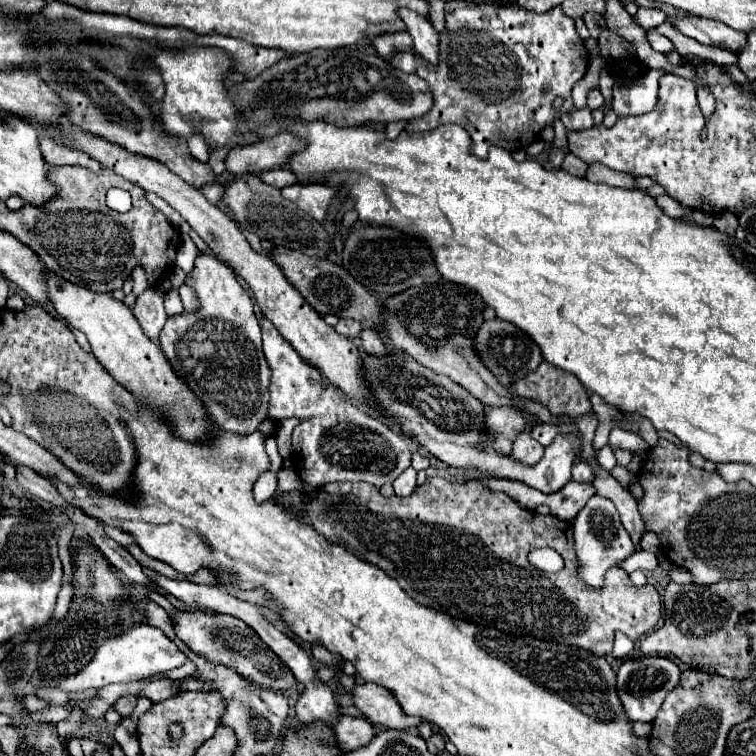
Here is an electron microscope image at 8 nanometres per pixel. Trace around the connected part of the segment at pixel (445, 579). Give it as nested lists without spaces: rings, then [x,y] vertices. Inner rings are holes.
[[[429,477],[423,485],[417,485],[413,495],[409,497],[389,497],[385,499],[379,489],[371,483],[327,483],[323,487],[319,487],[319,493],[311,499],[311,503],[307,503],[301,511],[303,519],[313,525],[319,533],[325,533],[327,539],[331,539],[333,543],[341,543],[345,545],[349,551],[357,553],[357,557],[381,567],[385,573],[389,573],[391,577],[395,577],[399,581],[399,585],[419,603],[423,603],[425,607],[431,607],[431,609],[437,609],[437,611],[445,611],[453,617],[459,617],[459,619],[465,619],[465,621],[471,621],[471,623],[477,623],[477,625],[487,625],[487,627],[497,627],[505,633],[519,633],[519,635],[531,635],[531,637],[539,637],[539,639],[549,639],[549,641],[563,641],[567,645],[575,645],[575,647],[583,647],[583,649],[591,649],[593,653],[599,653],[599,655],[611,655],[611,649],[613,649],[613,639],[615,639],[615,633],[625,633],[629,639],[639,639],[641,635],[653,631],[653,627],[657,625],[657,621],[661,619],[661,595],[657,593],[657,589],[653,585],[641,585],[641,587],[635,587],[629,579],[629,575],[621,569],[621,567],[615,567],[611,571],[607,571],[607,585],[605,589],[591,589],[587,585],[583,585],[583,581],[579,581],[577,577],[577,561],[575,561],[575,549],[573,549],[573,525],[569,521],[561,521],[553,515],[539,515],[535,511],[529,511],[529,509],[523,509],[519,507],[509,495],[505,493],[499,493],[499,491],[491,491],[487,489],[487,485],[481,481],[481,479],[469,479],[469,481],[447,481],[443,477]],[[537,547],[551,547],[555,549],[563,561],[565,561],[565,567],[559,571],[559,573],[545,573],[541,569],[535,569],[527,555],[531,549],[537,549]]]

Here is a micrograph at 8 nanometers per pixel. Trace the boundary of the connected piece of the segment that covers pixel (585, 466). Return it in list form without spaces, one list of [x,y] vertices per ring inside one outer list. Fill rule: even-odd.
[[[585,461],[575,462],[573,464],[571,474],[572,479],[575,479],[575,481],[583,481],[583,483],[593,481],[593,467]]]

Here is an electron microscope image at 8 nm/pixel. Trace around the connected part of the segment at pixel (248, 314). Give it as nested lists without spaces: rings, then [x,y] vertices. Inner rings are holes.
[[[211,255],[197,257],[195,269],[185,277],[185,285],[189,285],[195,291],[199,309],[193,313],[183,311],[167,319],[159,335],[161,351],[165,353],[177,377],[183,379],[195,393],[195,397],[203,403],[209,419],[217,427],[233,433],[253,433],[257,425],[269,417],[267,405],[269,405],[269,377],[271,377],[271,369],[267,365],[261,347],[261,327],[253,311],[253,301],[249,293],[235,279],[235,273],[225,263],[221,263],[217,257]]]

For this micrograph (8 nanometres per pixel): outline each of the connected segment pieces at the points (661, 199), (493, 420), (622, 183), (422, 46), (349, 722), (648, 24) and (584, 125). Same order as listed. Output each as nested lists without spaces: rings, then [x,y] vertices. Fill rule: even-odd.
[[[659,195],[655,201],[657,201],[657,205],[659,205],[659,207],[661,207],[661,209],[663,209],[663,211],[672,218],[689,215],[689,213],[693,211],[693,209],[689,209],[687,207],[679,207],[679,203],[675,203],[669,195]]]
[[[485,407],[485,427],[487,435],[495,439],[495,451],[511,453],[511,443],[517,433],[527,425],[527,419],[513,407]]]
[[[601,163],[589,165],[587,179],[597,181],[597,183],[609,183],[609,185],[615,185],[615,187],[627,187],[627,189],[635,187],[635,177],[617,173],[617,171],[613,171],[613,169],[609,169],[609,167],[601,165]]]
[[[399,9],[399,17],[403,17],[407,33],[413,37],[413,49],[429,63],[435,63],[439,33],[433,29],[429,17],[423,17],[409,9]]]
[[[341,715],[335,721],[333,733],[335,733],[335,739],[337,739],[337,747],[341,751],[359,749],[359,747],[367,745],[375,735],[369,721],[359,719],[359,717],[349,717],[349,715]]]
[[[639,9],[635,15],[635,21],[639,27],[649,31],[649,29],[655,29],[657,25],[661,25],[665,21],[665,13],[659,9]]]
[[[589,107],[573,109],[569,113],[563,113],[561,121],[567,129],[589,129],[589,127],[593,127],[593,115],[591,115]]]

